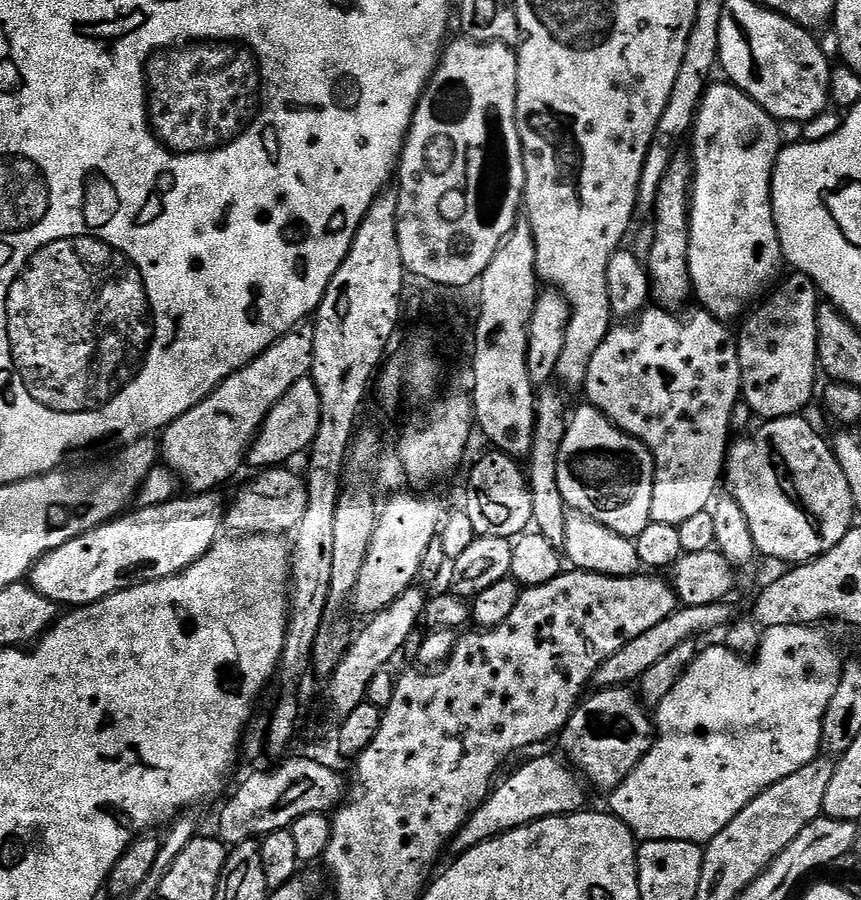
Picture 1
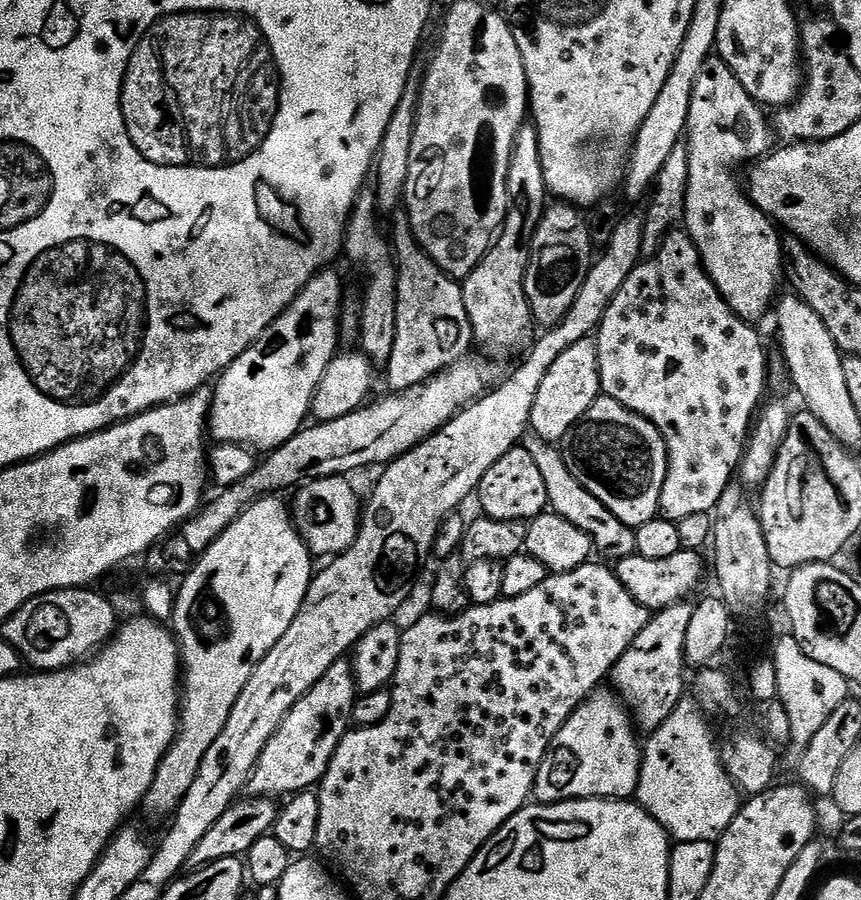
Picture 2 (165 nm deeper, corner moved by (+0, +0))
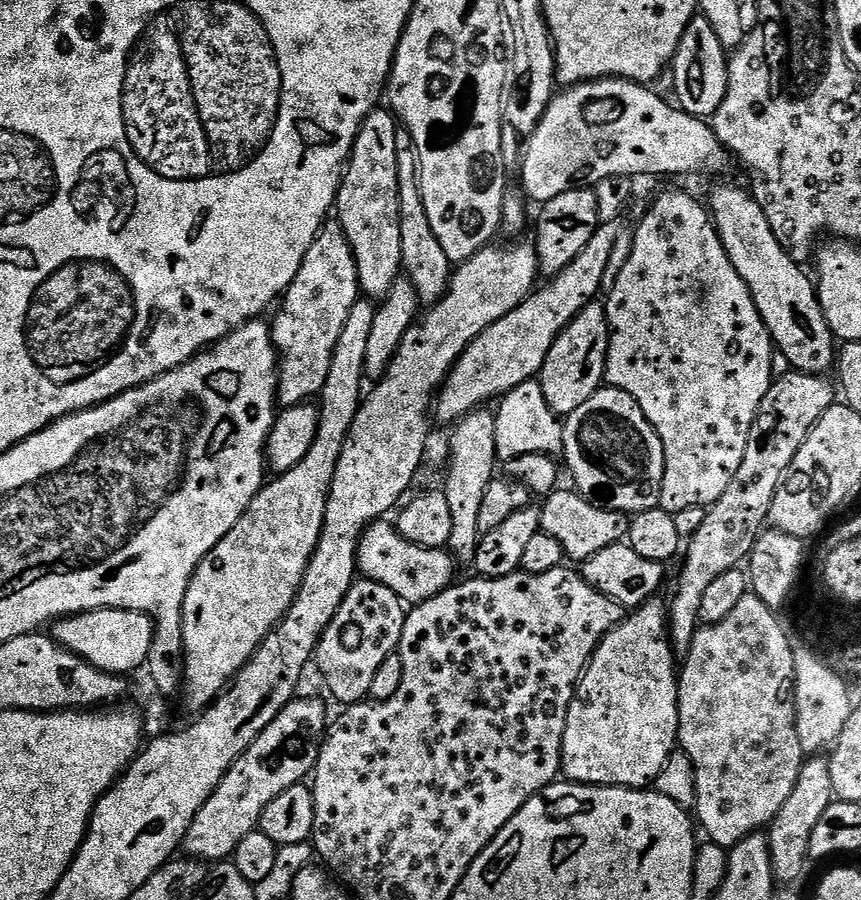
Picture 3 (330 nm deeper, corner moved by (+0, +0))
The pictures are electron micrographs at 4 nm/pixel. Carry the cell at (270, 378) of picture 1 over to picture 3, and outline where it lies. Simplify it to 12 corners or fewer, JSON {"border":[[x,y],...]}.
{"border":[[325,223],[270,324],[278,400],[319,397],[361,296]]}

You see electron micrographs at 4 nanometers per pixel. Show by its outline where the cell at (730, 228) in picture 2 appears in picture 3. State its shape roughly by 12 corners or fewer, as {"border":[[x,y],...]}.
{"border":[[693,16],[670,65],[681,112],[711,118],[726,98],[724,43]]}

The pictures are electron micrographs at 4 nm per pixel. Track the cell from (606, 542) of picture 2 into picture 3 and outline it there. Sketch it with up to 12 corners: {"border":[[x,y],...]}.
{"border":[[539,379],[507,392],[495,409],[496,454],[555,457],[564,425]]}

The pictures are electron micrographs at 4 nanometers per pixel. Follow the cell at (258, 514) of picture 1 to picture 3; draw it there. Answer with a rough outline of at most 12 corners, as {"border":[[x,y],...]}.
{"border":[[384,518],[356,551],[363,579],[408,606],[453,587],[451,552],[402,538]]}

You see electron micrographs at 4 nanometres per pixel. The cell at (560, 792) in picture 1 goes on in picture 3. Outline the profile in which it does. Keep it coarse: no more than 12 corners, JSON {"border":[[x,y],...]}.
{"border":[[653,598],[604,635],[560,771],[647,789],[678,748],[678,656]]}

